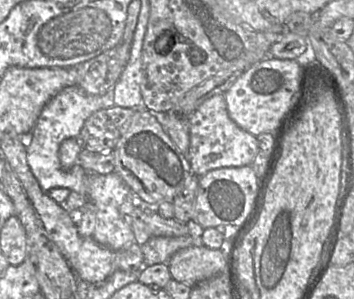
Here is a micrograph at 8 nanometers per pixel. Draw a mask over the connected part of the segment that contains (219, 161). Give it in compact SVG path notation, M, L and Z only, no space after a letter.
M224 94L206 99L188 116L190 147L186 154L192 173L203 176L210 170L250 166L260 153L257 137L241 129L229 116Z

